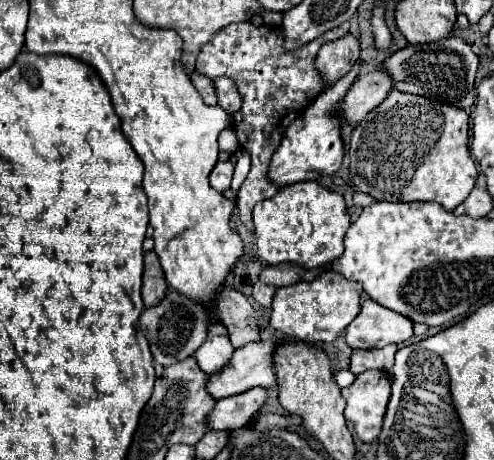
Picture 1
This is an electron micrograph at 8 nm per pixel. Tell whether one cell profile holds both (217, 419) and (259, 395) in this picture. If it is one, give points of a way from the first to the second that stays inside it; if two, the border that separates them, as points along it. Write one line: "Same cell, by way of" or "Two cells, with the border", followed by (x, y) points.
Same cell, by way of (249, 407), (253, 395)

